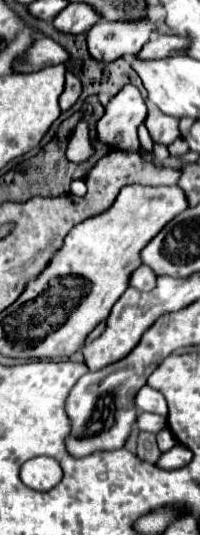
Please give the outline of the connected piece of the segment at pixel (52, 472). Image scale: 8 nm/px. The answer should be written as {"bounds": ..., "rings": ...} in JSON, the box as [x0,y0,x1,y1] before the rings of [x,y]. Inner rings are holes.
{"bounds":[20,457,58,491],"rings":[[[36,457],[30,459],[22,469],[20,469],[20,479],[38,491],[52,489],[58,483],[58,463],[56,459],[50,457]]]}

